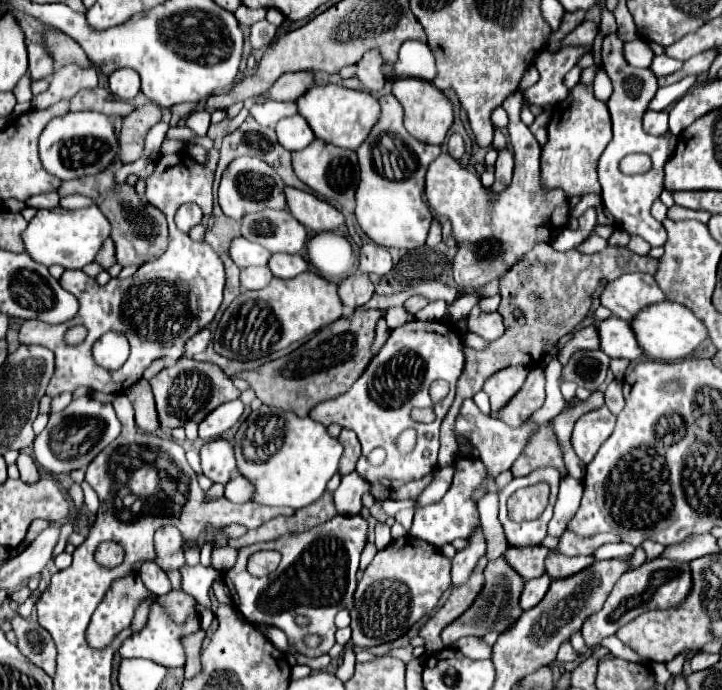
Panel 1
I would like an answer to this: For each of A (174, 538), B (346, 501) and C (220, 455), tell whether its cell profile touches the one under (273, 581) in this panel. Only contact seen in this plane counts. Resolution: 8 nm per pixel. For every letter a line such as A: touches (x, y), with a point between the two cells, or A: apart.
A: apart
B: touches (349, 515)
C: apart

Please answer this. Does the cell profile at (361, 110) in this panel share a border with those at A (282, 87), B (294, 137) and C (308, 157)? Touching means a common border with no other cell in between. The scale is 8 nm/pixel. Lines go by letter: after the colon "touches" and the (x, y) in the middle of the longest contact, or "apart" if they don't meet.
A: touches (303, 93)
B: touches (307, 123)
C: touches (335, 145)

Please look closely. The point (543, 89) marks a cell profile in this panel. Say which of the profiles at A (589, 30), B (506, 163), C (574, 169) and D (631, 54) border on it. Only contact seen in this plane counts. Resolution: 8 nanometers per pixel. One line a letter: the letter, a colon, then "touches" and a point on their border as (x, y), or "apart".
A: touches (576, 47)
B: apart
C: touches (562, 99)
D: apart

